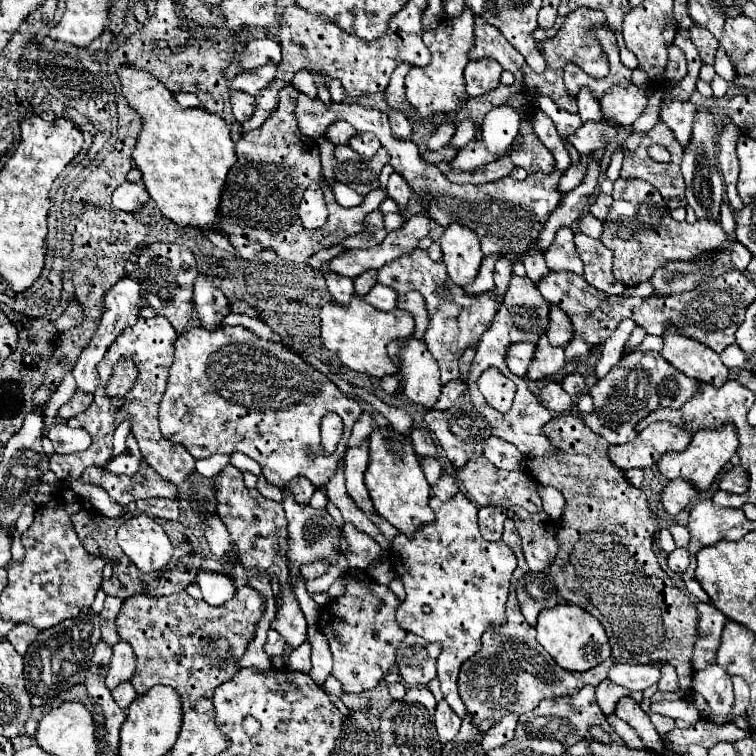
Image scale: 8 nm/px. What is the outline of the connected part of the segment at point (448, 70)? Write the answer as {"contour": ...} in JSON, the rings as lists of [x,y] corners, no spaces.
{"contour":[[[465,9],[457,19],[443,21],[435,31],[423,31],[423,43],[431,51],[431,63],[427,67],[411,67],[405,77],[405,93],[407,101],[417,109],[417,113],[427,119],[437,111],[455,111],[467,99],[464,69],[469,63],[469,51],[475,43],[473,13]]]}

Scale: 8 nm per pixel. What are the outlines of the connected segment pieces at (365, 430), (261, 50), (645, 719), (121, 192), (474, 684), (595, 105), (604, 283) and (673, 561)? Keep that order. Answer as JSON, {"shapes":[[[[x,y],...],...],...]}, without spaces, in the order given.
{"shapes":[[[[361,413],[361,417],[357,419],[357,423],[355,423],[355,427],[353,427],[353,433],[351,433],[347,445],[349,445],[349,447],[357,447],[357,445],[365,443],[367,437],[369,437],[369,433],[371,433],[375,427],[377,427],[377,423],[371,419],[371,415],[369,415],[369,413]]],[[[251,39],[245,47],[243,53],[237,57],[237,67],[241,71],[247,69],[257,69],[267,63],[279,63],[281,61],[281,45],[275,39]]],[[[623,697],[619,703],[617,703],[617,709],[615,709],[615,715],[623,721],[627,721],[635,731],[637,735],[641,737],[641,741],[645,743],[647,749],[655,751],[655,753],[663,753],[665,751],[665,745],[659,737],[659,733],[655,731],[655,727],[651,725],[649,721],[649,715],[641,709],[641,705],[633,699],[633,697]]],[[[121,183],[115,191],[113,191],[113,207],[121,209],[121,211],[135,211],[139,205],[149,201],[149,193],[145,191],[143,183]]],[[[511,519],[505,521],[505,531],[501,537],[517,555],[519,563],[511,579],[511,593],[507,601],[507,623],[499,629],[489,629],[491,639],[483,639],[481,649],[463,661],[463,667],[459,671],[459,695],[471,713],[475,721],[487,721],[491,719],[493,723],[499,723],[505,713],[515,713],[523,715],[539,707],[543,699],[555,699],[563,695],[575,695],[581,687],[593,685],[597,687],[605,677],[609,667],[615,663],[615,659],[607,659],[595,669],[583,671],[583,673],[573,673],[561,669],[553,657],[537,643],[535,639],[535,627],[529,627],[527,621],[523,621],[523,615],[519,613],[517,597],[515,597],[515,583],[521,575],[529,571],[523,551],[521,551],[521,539],[515,529],[515,523]]],[[[587,87],[579,89],[577,105],[579,105],[579,115],[583,121],[601,119],[601,107],[599,107],[599,101],[595,99],[595,93],[591,93],[591,89],[587,89]]],[[[585,233],[575,235],[575,247],[585,263],[585,281],[595,289],[609,293],[609,295],[623,295],[623,285],[615,281],[611,267],[613,267],[613,253],[603,247],[599,239],[587,237]]],[[[675,549],[673,553],[669,553],[667,563],[669,563],[671,571],[683,573],[689,567],[689,551],[687,549]]]]}

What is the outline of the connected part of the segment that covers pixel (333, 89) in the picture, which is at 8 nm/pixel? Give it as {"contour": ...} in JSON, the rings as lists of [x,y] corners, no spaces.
{"contour":[[[333,79],[329,83],[329,93],[331,93],[331,99],[337,101],[337,103],[345,103],[347,101],[347,93],[343,91],[343,85],[339,79]]]}

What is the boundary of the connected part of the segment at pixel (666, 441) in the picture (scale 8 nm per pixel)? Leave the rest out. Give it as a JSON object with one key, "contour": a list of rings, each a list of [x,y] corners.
{"contour":[[[663,421],[651,423],[643,429],[633,443],[611,445],[609,459],[623,471],[627,469],[647,469],[667,451],[685,451],[691,443],[693,431],[687,431],[683,423],[671,425]]]}

